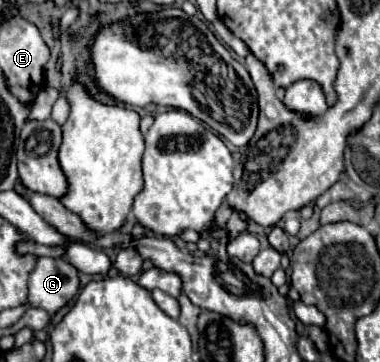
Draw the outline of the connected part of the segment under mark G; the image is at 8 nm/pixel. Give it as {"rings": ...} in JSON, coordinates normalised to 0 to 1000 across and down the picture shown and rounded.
{"rings":[[[97,713],[76,757],[76,845],[103,845],[145,867],[208,807],[208,768],[197,735],[166,713]]]}

